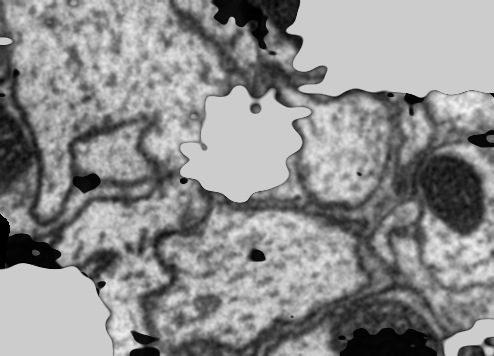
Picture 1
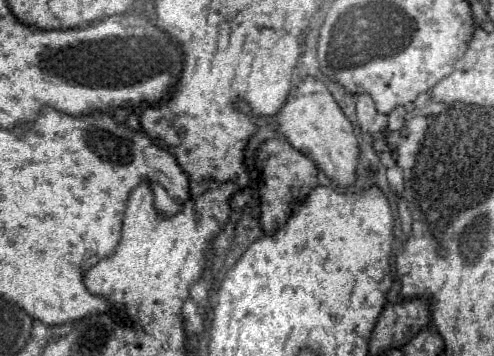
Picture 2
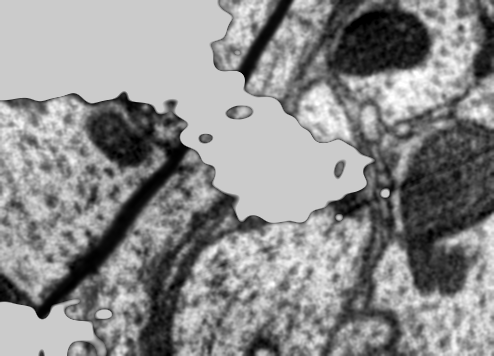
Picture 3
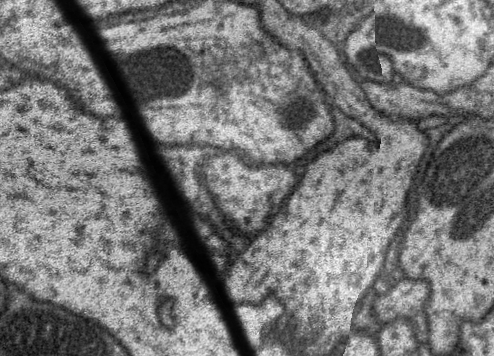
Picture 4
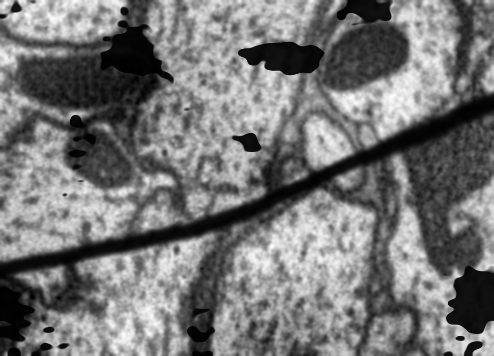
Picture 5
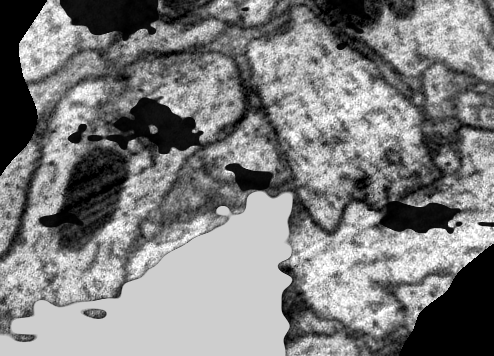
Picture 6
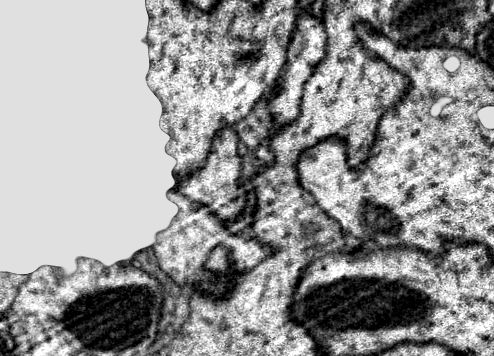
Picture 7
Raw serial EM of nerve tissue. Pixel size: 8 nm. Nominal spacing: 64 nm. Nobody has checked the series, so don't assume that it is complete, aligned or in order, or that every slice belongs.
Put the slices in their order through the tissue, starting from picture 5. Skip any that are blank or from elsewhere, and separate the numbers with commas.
5, 3, 2, 7, 1, 6, 4

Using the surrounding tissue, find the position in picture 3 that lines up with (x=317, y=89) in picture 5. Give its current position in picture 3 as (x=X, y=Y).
(x=323, y=71)

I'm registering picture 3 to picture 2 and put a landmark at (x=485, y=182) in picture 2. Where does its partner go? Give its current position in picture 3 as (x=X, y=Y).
(x=477, y=205)

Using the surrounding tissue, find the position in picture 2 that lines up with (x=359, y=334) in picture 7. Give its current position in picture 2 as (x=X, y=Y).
(x=124, y=30)

